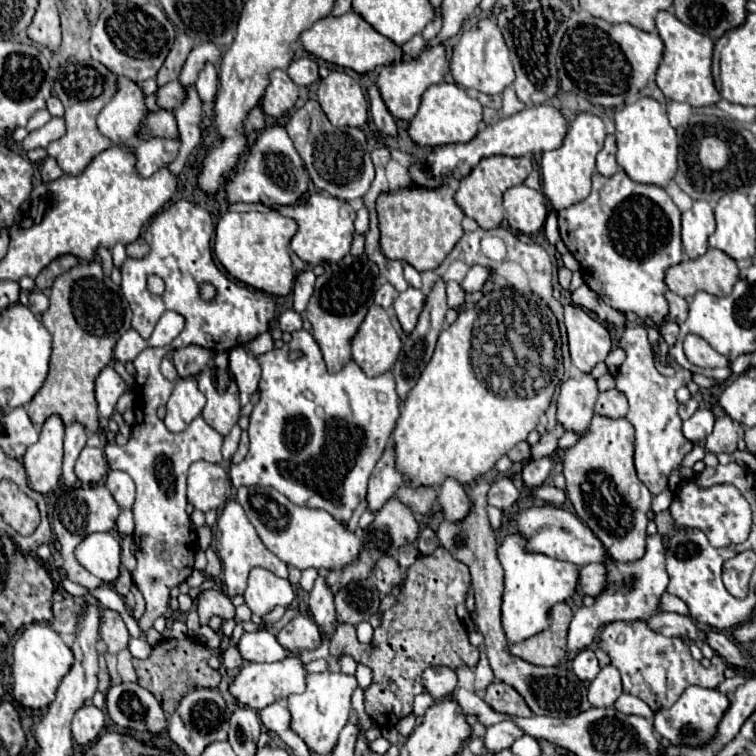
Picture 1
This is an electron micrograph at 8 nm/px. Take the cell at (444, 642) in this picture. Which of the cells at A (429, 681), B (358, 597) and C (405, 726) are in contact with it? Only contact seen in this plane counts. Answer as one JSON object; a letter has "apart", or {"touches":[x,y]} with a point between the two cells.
{"A":{"touches":[433,666]},"B":{"touches":[347,623]},"C":{"touches":[402,717]}}

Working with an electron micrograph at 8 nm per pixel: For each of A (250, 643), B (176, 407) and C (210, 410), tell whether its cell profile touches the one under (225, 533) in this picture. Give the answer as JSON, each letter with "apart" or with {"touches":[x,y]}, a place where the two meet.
{"A":"apart","B":"apart","C":"apart"}

